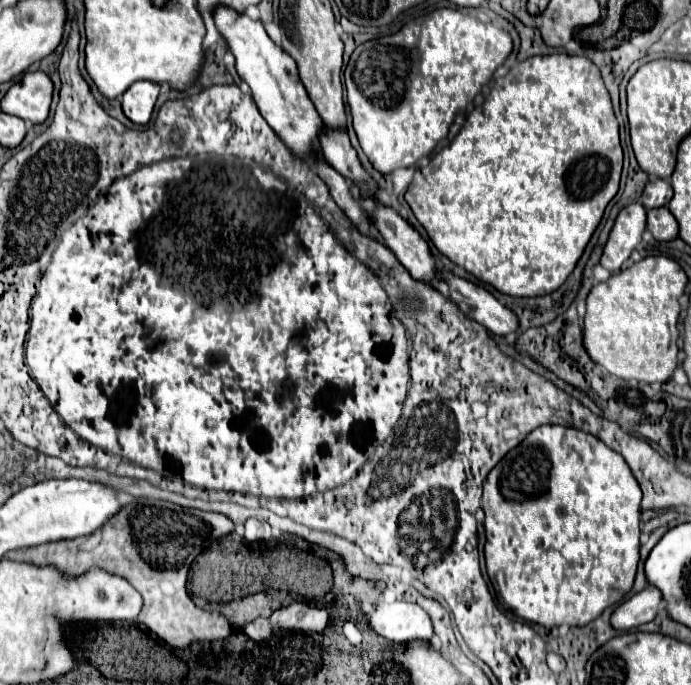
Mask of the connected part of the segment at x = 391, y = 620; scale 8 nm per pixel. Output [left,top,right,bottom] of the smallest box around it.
[367,602,433,642]

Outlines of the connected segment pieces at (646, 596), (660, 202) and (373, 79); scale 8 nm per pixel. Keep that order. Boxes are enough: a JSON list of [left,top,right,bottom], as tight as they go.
[[611,586,661,632],[641,178,673,210],[345,8,513,174]]

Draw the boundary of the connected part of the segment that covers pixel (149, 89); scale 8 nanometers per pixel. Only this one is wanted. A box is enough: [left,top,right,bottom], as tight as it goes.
[123,82,159,124]

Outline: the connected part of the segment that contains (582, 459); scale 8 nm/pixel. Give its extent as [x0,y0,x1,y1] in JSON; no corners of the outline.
[483,426,641,628]

